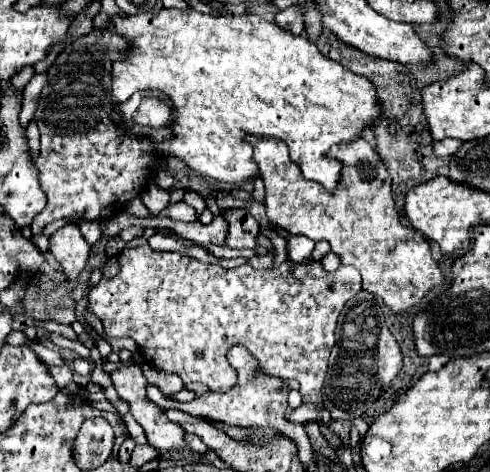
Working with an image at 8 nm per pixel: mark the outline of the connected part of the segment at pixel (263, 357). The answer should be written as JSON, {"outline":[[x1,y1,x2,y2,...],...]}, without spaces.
{"outline":[[147,244,145,246,137,246,137,248,125,248,121,252,121,258,119,258,119,274,113,278,113,280,101,280,91,292,89,292,89,310,101,320,103,324,103,330,107,334,107,338,133,338,143,354,143,358,157,370,163,370,163,372,173,372,173,374,179,374,181,380,185,384,191,384,191,382,201,382,201,384,207,384,211,392,227,392,231,390,235,384,237,384,237,370,229,364,227,360,227,350,233,348,233,346,243,346,247,348,255,358,257,358,257,364,259,368,267,374,267,376,273,376,273,378,295,378,299,382,299,392,301,392,301,398,303,398,303,404,313,404,317,408,323,408,323,398,321,398,321,388,323,388,323,382,325,382,325,374,327,374,327,364,329,364,329,354,331,354,331,348,335,344,335,326,337,326,337,320,339,320,339,314,343,310,343,306,347,304,349,298,353,298,359,290,361,290,361,278,359,278,359,272,353,268,353,266,345,266,341,264,335,272,327,272,321,262,313,260,313,256,307,256,299,266,295,262,291,262,289,258,283,262,281,268,287,268,287,272,281,272,281,268,269,268,269,270,255,270,251,268,249,264,243,264,239,268,233,268,233,270,225,270,221,266,215,266,215,264,203,264,195,258,189,258,189,256,181,256,179,252,161,252,161,250,153,250,149,248]]}

